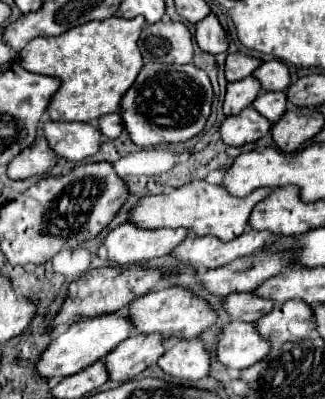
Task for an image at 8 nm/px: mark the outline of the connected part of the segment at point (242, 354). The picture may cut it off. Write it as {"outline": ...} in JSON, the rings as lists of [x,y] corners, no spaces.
{"outline":[[[225,322],[219,332],[219,344],[217,344],[217,360],[225,368],[249,368],[257,360],[261,360],[269,348],[271,342],[257,336],[253,324],[245,322]]]}

